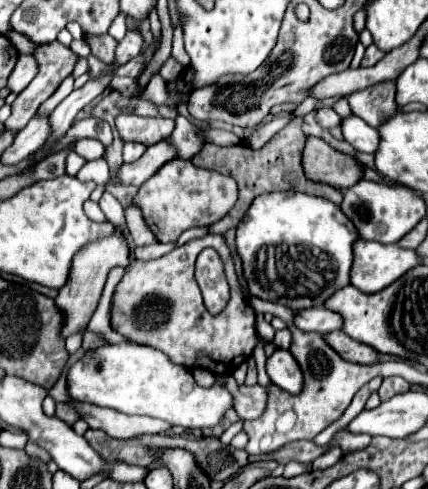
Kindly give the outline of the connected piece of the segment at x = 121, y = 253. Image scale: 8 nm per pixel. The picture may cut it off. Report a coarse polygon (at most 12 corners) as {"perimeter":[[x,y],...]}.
{"perimeter":[[125,225],[73,259],[59,289],[63,339],[87,329],[109,271],[133,261]]}

